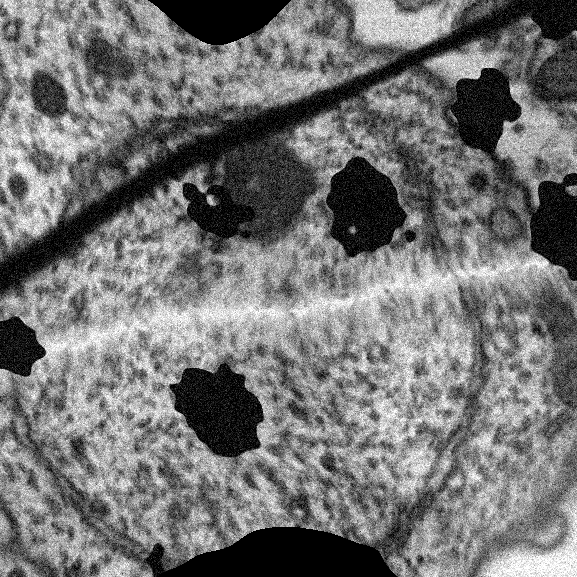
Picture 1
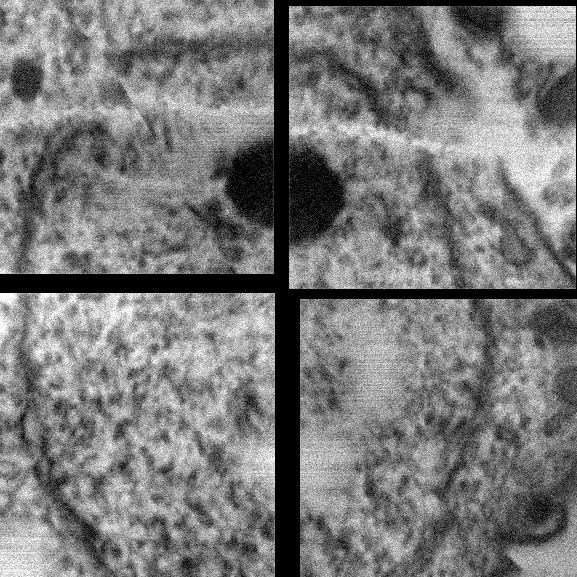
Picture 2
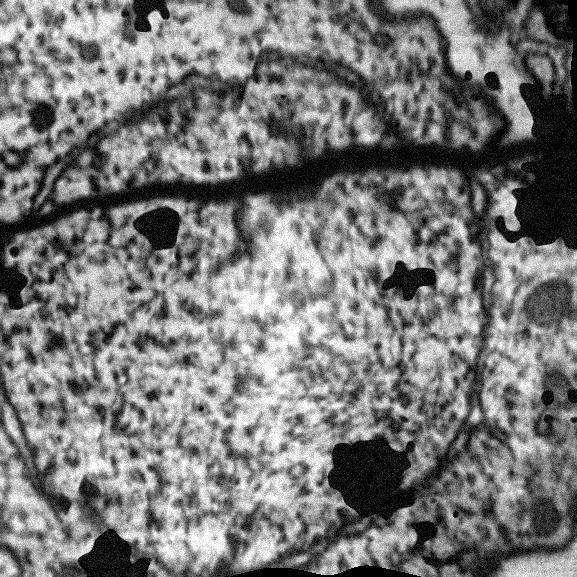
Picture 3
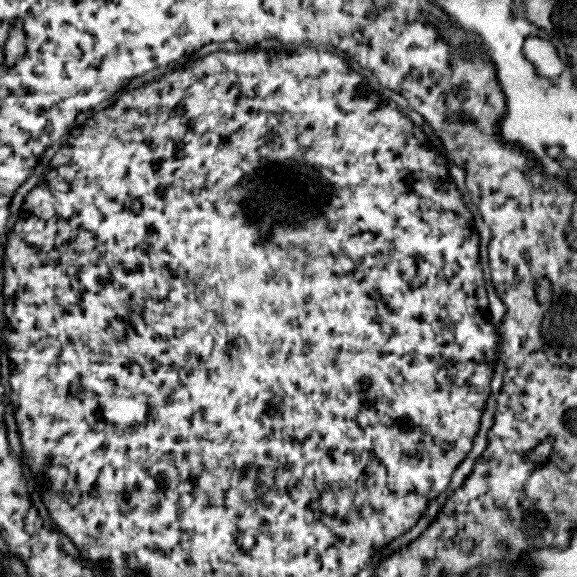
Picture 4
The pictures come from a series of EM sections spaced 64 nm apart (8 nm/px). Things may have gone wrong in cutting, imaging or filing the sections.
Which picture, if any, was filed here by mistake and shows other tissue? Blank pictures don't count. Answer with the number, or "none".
none

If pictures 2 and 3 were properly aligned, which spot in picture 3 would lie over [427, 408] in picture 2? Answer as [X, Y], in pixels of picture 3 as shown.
[422, 400]

